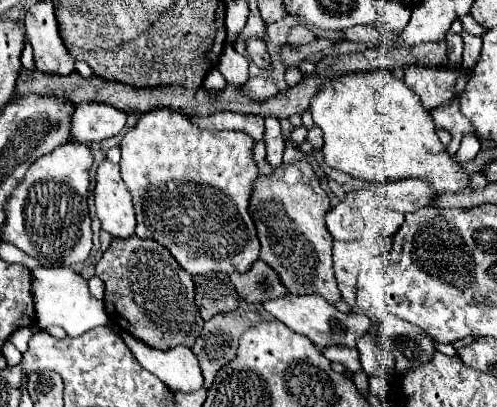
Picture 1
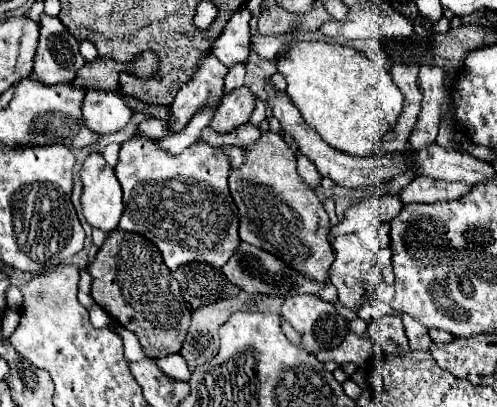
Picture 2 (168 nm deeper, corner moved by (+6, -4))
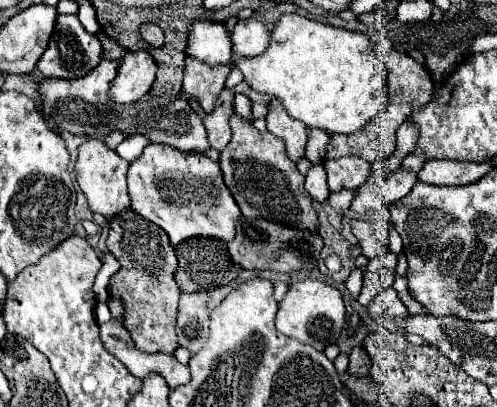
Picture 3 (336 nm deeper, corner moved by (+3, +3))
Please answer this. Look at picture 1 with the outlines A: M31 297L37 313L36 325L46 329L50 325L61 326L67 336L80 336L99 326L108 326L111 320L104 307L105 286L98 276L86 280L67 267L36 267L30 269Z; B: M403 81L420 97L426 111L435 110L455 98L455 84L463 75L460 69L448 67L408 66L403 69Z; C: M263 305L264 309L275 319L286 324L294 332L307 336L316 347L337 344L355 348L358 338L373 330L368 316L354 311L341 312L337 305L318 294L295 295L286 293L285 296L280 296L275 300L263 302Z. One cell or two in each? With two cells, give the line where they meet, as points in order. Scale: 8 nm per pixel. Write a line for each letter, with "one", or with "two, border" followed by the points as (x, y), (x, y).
A: two, border (87, 280), (89, 293), (102, 300)
B: one
C: one

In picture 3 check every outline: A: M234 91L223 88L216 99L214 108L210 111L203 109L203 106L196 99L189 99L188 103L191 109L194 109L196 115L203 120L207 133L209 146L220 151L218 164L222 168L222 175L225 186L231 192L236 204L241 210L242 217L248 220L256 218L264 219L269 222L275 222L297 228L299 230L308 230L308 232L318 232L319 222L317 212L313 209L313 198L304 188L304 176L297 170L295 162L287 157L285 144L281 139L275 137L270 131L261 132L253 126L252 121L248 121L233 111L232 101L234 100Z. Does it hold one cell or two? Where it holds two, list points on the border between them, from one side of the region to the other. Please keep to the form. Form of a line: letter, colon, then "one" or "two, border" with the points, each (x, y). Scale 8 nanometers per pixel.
A: two, border (233, 112), (228, 119), (231, 136), (220, 152)

